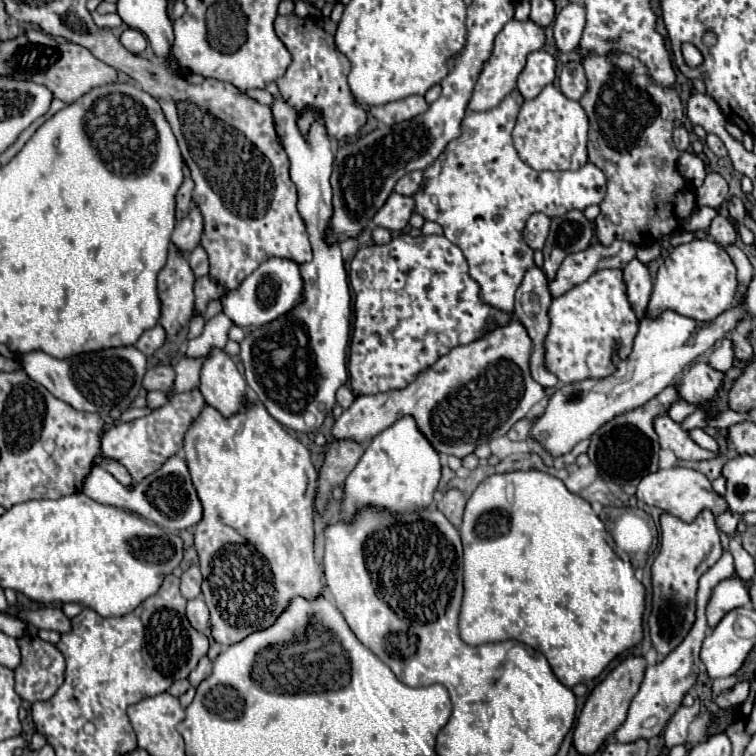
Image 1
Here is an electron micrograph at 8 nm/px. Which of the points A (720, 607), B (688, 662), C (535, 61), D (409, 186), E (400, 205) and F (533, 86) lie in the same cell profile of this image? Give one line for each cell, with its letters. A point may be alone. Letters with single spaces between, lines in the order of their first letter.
A
B
C F
D
E

